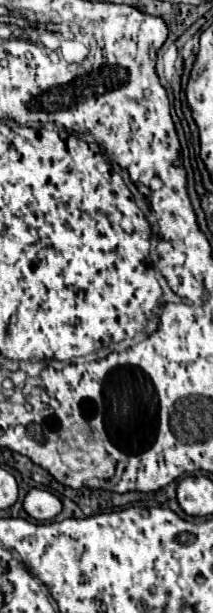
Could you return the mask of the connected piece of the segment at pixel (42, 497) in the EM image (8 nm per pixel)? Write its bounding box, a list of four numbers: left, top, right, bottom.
[23,488,63,521]

